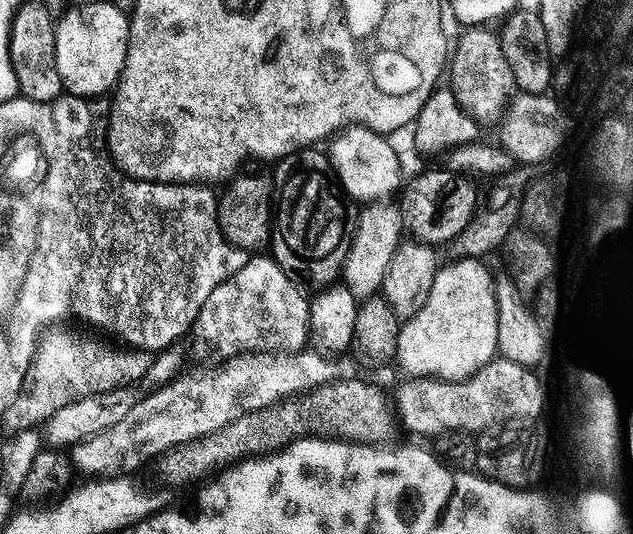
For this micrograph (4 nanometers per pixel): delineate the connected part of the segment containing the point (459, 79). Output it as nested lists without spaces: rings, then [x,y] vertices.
[[[471,28],[453,50],[449,62],[449,78],[455,89],[453,98],[459,102],[476,123],[495,122],[507,110],[507,97],[513,94],[511,69],[503,56],[500,35],[490,34],[487,28]]]

